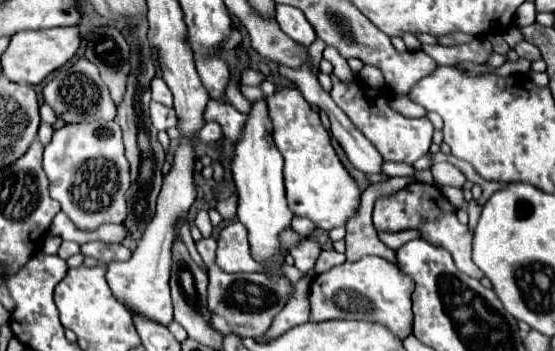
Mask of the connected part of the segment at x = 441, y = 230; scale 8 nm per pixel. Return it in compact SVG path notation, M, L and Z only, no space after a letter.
M412 182L392 196L378 198L374 204L374 214L372 214L374 228L378 232L400 232L400 230L410 230L410 228L420 230L420 236L424 240L428 240L434 246L446 248L462 272L466 272L478 280L484 278L482 270L478 270L478 266L472 262L472 238L474 238L472 232L474 230L470 230L468 224L458 222L454 206L446 200L446 196L440 190L436 194L436 190L438 188L434 188L434 186Z

